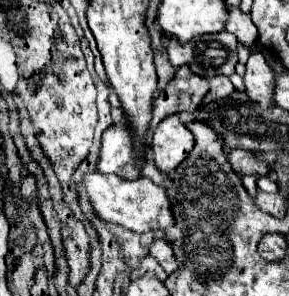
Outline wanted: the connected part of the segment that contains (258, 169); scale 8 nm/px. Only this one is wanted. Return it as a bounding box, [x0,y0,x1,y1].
[231,150,267,176]

